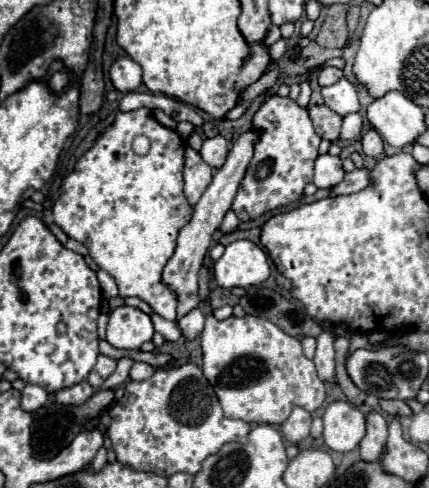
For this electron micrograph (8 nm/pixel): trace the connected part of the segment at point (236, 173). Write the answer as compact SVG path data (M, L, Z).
M249 130L249 132L241 134L239 140L233 144L233 148L231 148L225 164L215 172L213 182L203 192L201 200L195 204L193 218L189 220L187 226L181 228L179 238L177 238L175 252L169 258L169 262L165 264L165 268L163 268L161 282L177 296L177 316L179 318L185 316L185 312L189 312L189 310L193 310L193 308L199 306L199 276L197 276L199 274L199 268L203 264L203 258L205 258L209 246L211 246L211 236L221 226L225 212L231 208L233 196L235 196L237 188L239 188L239 182L243 180L245 168L247 168L247 164L253 158L253 144L257 142L257 136L259 136L257 132Z

